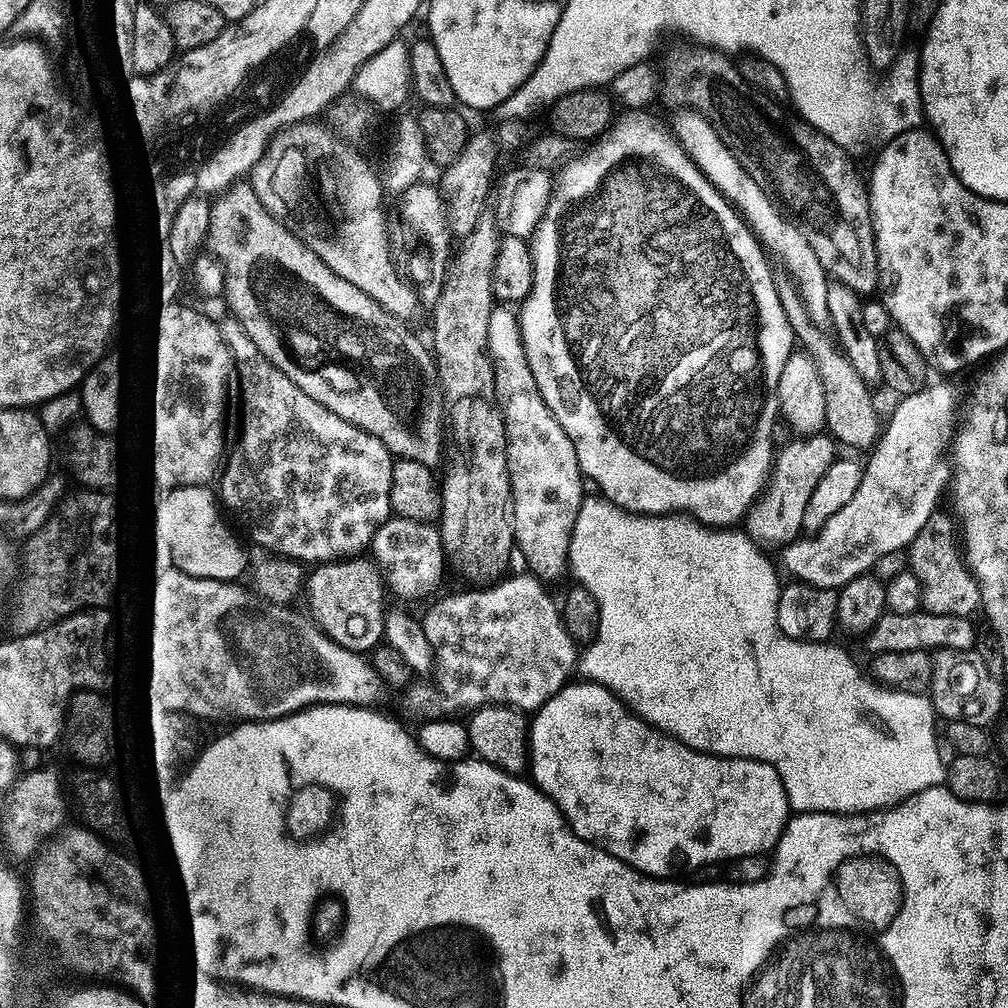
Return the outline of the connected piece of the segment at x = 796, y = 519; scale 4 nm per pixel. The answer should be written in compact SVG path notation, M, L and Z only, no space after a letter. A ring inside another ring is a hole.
M817 434L807 438L796 438L793 444L788 444L781 452L779 449L775 453L770 479L762 495L746 513L746 531L756 545L765 549L783 549L801 535L806 502L810 502L810 494L814 494L814 488L818 486L822 476L838 459L836 449L838 444L832 436Z

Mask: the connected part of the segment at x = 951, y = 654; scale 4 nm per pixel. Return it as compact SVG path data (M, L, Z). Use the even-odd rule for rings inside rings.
M938 648L931 653L932 677L928 692L932 707L936 710L937 717L945 721L981 719L980 715L987 710L990 715L996 716L1000 712L1000 683L997 677L986 670L986 662L976 651L950 650Z

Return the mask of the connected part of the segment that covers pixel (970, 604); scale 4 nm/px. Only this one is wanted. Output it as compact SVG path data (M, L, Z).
M937 510L930 518L926 518L926 526L918 530L918 534L906 549L908 568L922 586L920 607L923 611L971 617L972 611L981 607L980 586L958 547L957 525L949 513L948 516L943 510Z

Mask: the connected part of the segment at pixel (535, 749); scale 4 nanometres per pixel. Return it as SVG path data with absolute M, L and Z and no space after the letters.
M569 682L561 688L557 696L552 696L535 713L536 717L530 720L530 752L532 748L532 773L531 779L536 787L541 788L547 796L560 798L564 792L564 784L572 795L572 801L566 804L566 815L569 821L576 822L581 816L588 827L587 835L593 841L599 842L610 854L614 854L622 862L626 862L639 872L645 872L648 876L657 878L672 878L675 872L684 872L700 868L703 864L717 864L737 860L739 856L762 856L771 853L780 841L780 835L790 819L790 809L786 790L782 786L782 778L778 778L778 770L766 762L747 760L737 756L713 756L711 752L699 752L697 748L686 746L675 736L666 732L660 732L657 728L641 720L635 712L629 710L623 700L604 688L601 684L591 682Z

